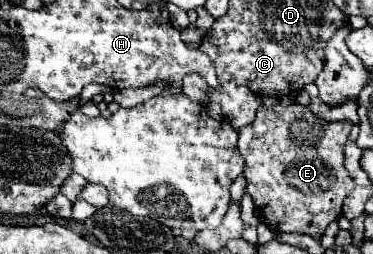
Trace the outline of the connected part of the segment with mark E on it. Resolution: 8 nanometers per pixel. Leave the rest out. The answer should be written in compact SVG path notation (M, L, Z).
M259 106L255 122L239 128L239 152L245 158L245 180L247 192L259 208L261 220L279 230L307 234L311 238L321 238L331 220L341 216L341 206L347 194L355 188L353 178L343 166L345 142L351 132L351 122L325 122L317 118L307 106Z

